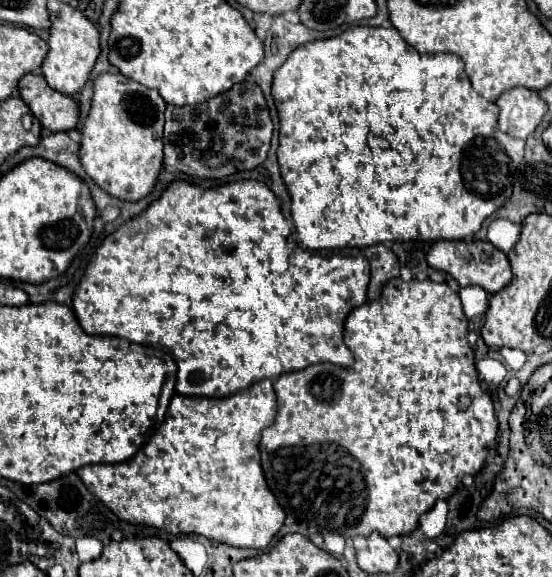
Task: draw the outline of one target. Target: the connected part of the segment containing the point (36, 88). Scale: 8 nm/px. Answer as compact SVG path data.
M38 72L24 74L24 78L20 78L18 92L20 92L20 98L28 104L30 112L40 120L40 124L42 124L46 130L50 130L50 132L66 132L66 130L76 128L76 122L78 122L78 116L80 116L78 104L76 104L70 96L52 90L52 88L44 82L44 76L42 76L42 74L38 74Z

